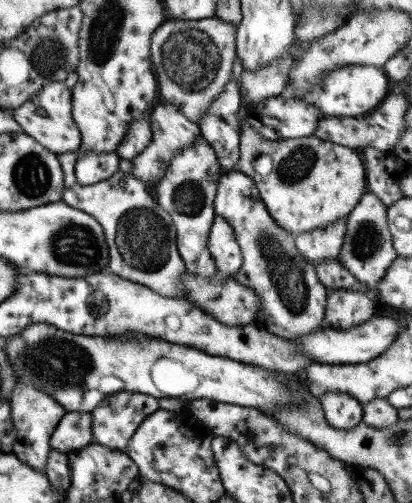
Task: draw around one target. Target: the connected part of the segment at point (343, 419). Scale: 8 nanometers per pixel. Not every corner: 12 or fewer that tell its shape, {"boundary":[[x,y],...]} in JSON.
{"boundary":[[328,391],[319,400],[326,422],[352,429],[363,404],[348,393]]}

